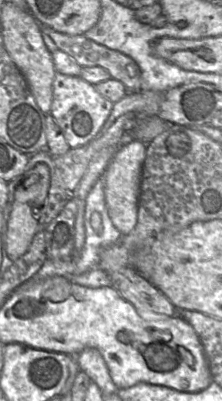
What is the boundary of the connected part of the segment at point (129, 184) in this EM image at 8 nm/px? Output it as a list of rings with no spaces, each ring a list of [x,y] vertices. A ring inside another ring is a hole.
[[[137,140],[119,147],[104,173],[104,192],[108,214],[123,236],[131,233],[137,224],[141,175],[146,150],[147,145]]]

